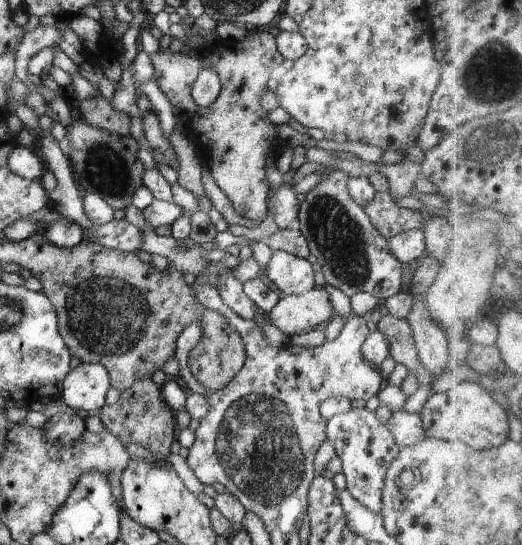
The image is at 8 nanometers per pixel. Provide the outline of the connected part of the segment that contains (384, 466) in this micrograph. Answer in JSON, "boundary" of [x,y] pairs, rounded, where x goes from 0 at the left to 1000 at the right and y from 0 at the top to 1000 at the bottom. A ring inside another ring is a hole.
{"boundary":[[[699,747],[674,749],[667,758],[644,760],[625,772],[625,806],[638,809],[646,839],[657,848],[655,868],[665,877],[669,906],[697,930],[728,941],[739,866],[768,824],[755,809],[741,772],[726,772],[720,758]]]}

